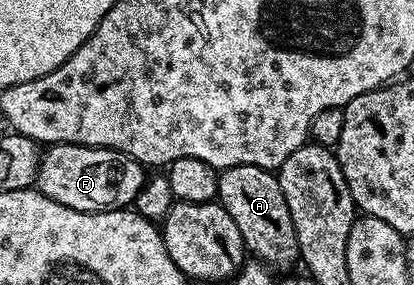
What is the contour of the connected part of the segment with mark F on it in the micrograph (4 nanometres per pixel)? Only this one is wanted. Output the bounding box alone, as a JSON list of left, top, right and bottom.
[36,144,147,212]

